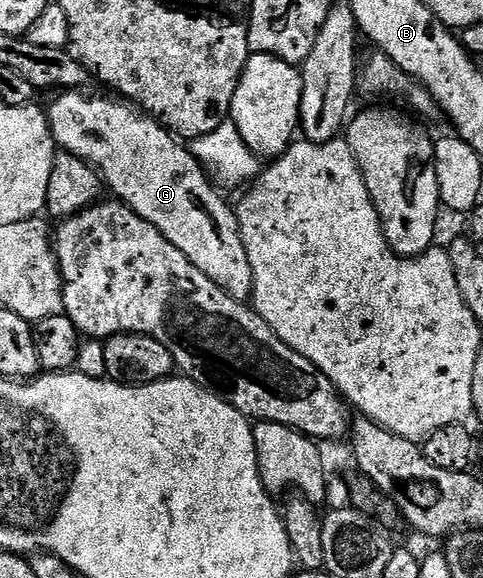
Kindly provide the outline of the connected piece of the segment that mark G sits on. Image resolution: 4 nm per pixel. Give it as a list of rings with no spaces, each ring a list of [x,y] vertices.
[[[64,90],[56,93],[55,98],[51,102],[51,107],[46,107],[45,113],[47,122],[51,126],[51,134],[55,137],[55,145],[62,153],[72,154],[81,160],[89,163],[94,170],[103,177],[106,189],[111,190],[116,199],[127,205],[133,212],[137,212],[137,216],[141,216],[141,220],[149,220],[149,224],[153,224],[153,228],[157,228],[165,236],[165,240],[169,240],[169,244],[173,244],[181,252],[185,252],[185,256],[189,256],[191,263],[197,268],[201,268],[201,272],[205,272],[205,276],[209,276],[209,280],[213,280],[213,284],[217,284],[217,288],[221,288],[229,296],[236,298],[238,302],[247,302],[254,295],[255,284],[253,282],[253,268],[249,268],[249,256],[245,252],[245,244],[243,237],[239,231],[239,220],[234,209],[227,207],[227,202],[214,190],[212,179],[205,173],[204,167],[200,166],[199,161],[195,159],[195,155],[176,135],[172,134],[166,126],[155,121],[154,118],[146,113],[140,112],[134,105],[124,104],[122,101],[111,98],[90,98],[87,92],[83,90]]]

